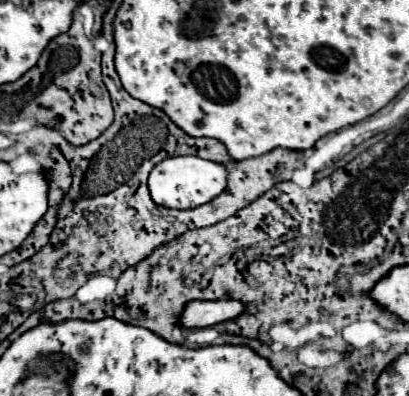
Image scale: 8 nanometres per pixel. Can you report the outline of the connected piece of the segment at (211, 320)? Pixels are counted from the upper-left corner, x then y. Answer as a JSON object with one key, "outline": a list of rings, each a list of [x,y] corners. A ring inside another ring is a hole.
{"outline":[[[193,300],[185,304],[177,324],[181,328],[205,328],[231,320],[241,312],[243,312],[243,304],[235,300],[213,300],[213,302]]]}

